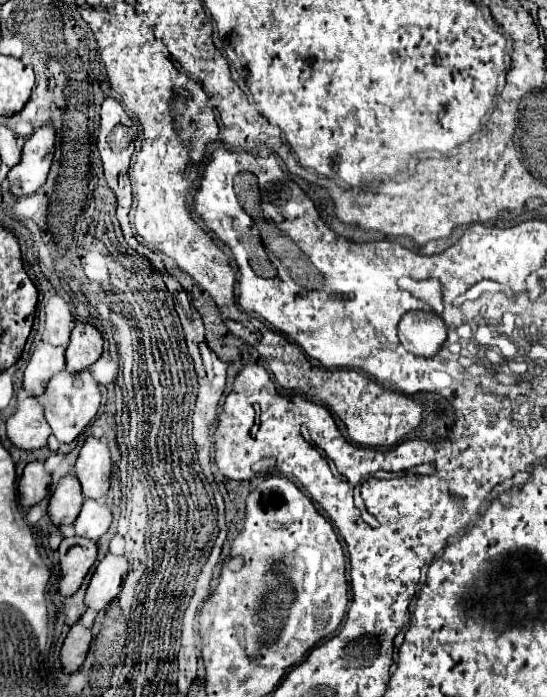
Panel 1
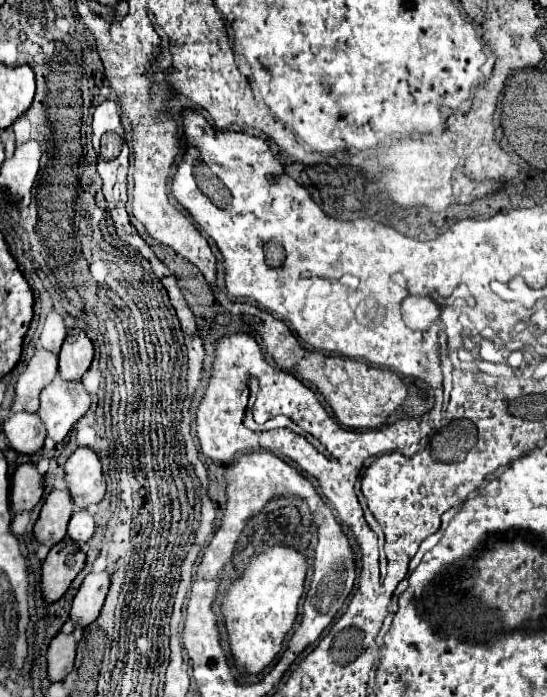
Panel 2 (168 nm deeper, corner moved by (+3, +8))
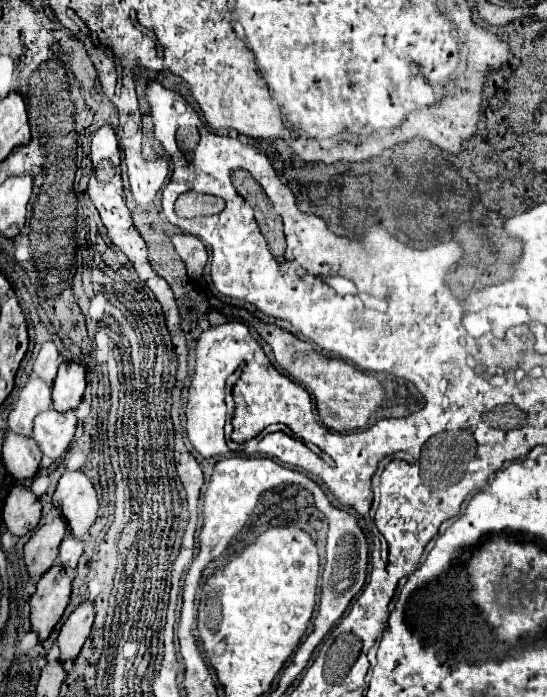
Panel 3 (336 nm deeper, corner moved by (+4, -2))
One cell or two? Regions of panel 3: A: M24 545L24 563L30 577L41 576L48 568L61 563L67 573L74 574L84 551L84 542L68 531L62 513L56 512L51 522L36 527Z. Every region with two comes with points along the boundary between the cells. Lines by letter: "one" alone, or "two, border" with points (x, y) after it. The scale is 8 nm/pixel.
A: two, border (67, 530), (58, 547), (57, 561)

